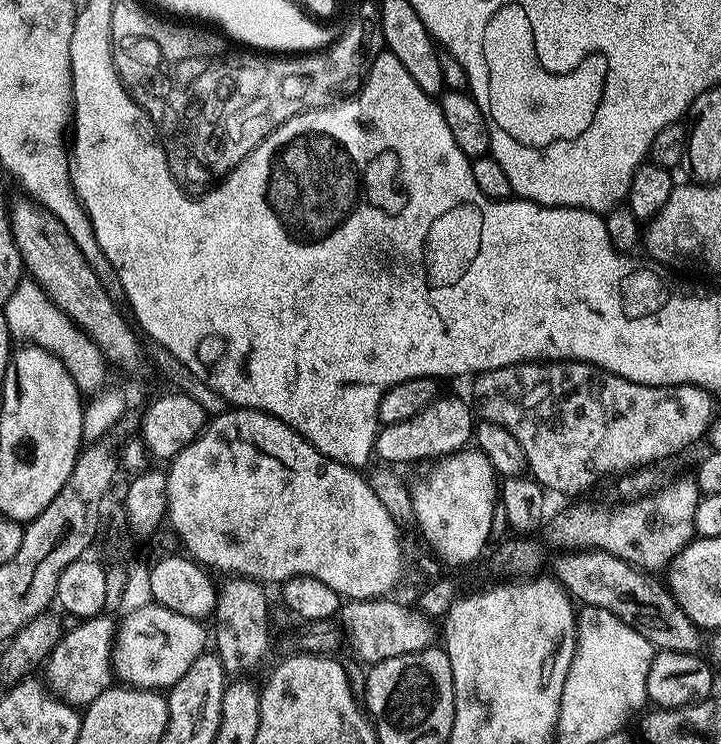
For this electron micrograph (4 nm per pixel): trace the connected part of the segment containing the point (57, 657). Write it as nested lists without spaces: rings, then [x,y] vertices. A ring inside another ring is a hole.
[[[101,614],[81,619],[78,630],[61,635],[60,641],[52,647],[46,659],[46,682],[65,704],[87,706],[94,702],[94,698],[98,698],[98,694],[113,687],[112,649],[118,624],[111,618],[111,615]]]

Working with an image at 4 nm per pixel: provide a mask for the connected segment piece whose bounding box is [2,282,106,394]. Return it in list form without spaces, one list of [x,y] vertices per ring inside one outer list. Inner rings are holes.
[[[22,282],[14,290],[14,294],[3,305],[2,315],[8,323],[8,331],[20,342],[31,342],[45,348],[47,352],[53,352],[66,366],[66,370],[74,378],[74,382],[80,387],[81,393],[95,394],[105,387],[104,368],[106,361],[94,346],[94,342],[84,335],[81,328],[73,324],[72,319],[61,312],[55,304],[49,300],[46,293],[35,282]]]

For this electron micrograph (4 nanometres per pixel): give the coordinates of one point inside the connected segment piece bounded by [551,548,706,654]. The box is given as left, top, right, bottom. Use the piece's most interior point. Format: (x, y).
(591, 576)

